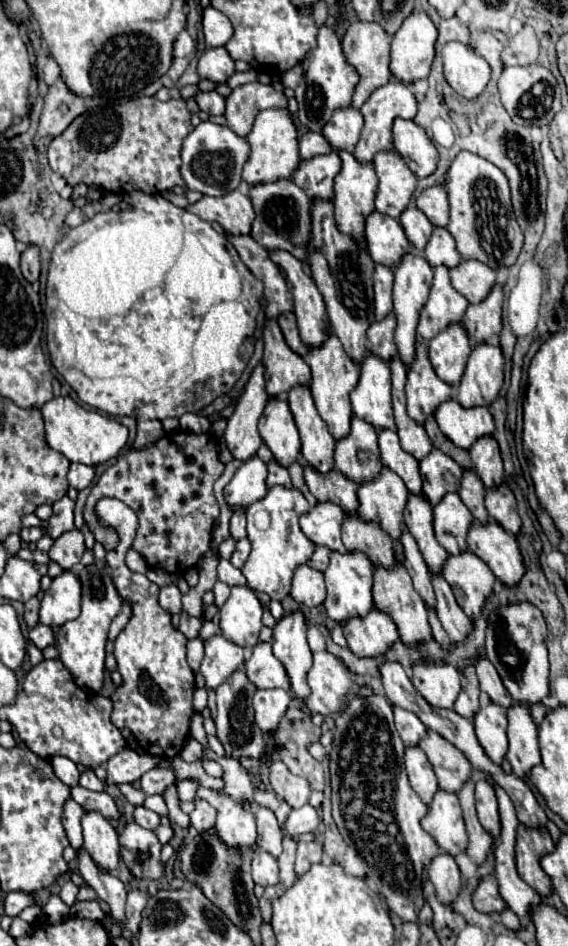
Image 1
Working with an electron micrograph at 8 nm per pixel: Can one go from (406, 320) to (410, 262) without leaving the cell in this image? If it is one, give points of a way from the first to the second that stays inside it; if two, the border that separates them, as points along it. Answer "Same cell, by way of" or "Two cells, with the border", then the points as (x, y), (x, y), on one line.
Same cell, by way of (414, 290)

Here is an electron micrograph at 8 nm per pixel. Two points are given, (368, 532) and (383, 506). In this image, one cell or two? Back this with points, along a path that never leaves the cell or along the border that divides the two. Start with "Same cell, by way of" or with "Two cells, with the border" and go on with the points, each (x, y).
Two cells, with the border (358, 516), (362, 520), (378, 523), (384, 528), (385, 533), (392, 539), (396, 562)

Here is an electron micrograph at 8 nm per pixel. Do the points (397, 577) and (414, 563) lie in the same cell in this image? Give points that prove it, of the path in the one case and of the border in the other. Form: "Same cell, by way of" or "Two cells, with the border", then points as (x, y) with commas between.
Two cells, with the border (403, 562), (405, 569), (409, 572), (410, 578), (412, 579), (413, 585), (415, 586), (417, 593), (425, 602), (426, 608), (428, 608)

